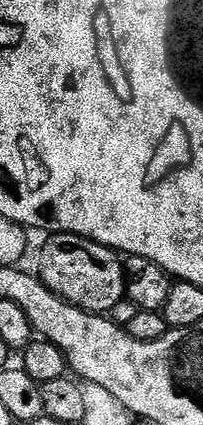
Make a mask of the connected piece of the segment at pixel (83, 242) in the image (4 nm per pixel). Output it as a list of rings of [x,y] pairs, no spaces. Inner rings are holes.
[[[56,233],[48,238],[47,246],[39,257],[37,276],[49,291],[86,313],[107,315],[112,312],[110,309],[124,304],[127,288],[120,254],[81,235]]]

